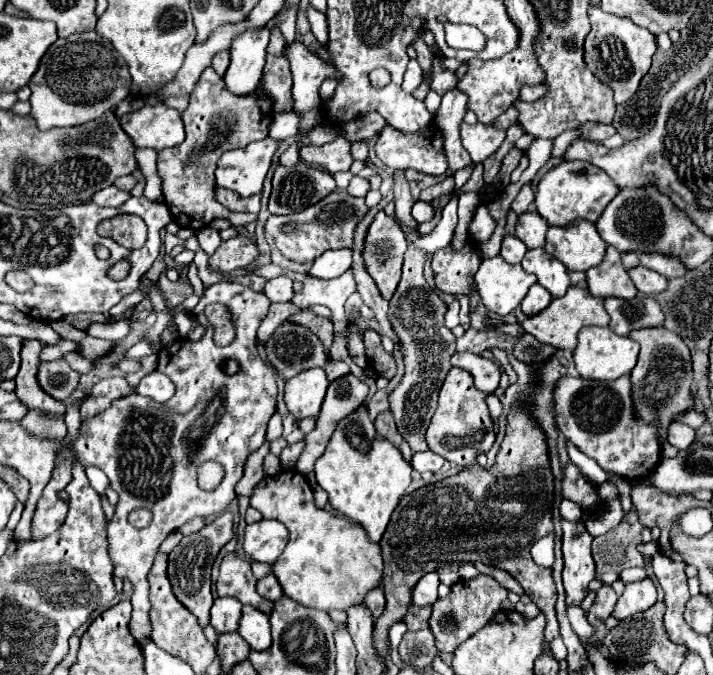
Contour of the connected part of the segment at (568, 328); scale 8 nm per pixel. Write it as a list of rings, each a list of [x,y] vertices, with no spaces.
[[[570,286],[562,298],[554,298],[548,308],[544,308],[540,314],[528,316],[520,326],[524,332],[532,334],[542,344],[550,344],[550,346],[560,348],[560,350],[574,350],[576,336],[578,336],[580,328],[584,328],[584,326],[608,326],[608,322],[610,320],[608,320],[608,312],[604,310],[602,298],[592,296],[584,288]]]

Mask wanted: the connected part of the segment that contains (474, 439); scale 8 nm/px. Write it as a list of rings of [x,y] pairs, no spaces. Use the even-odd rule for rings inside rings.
[[[452,368],[440,388],[440,402],[426,432],[428,448],[448,462],[470,466],[476,462],[480,452],[488,452],[492,448],[494,438],[496,434],[492,430],[492,418],[482,392],[472,384],[472,376],[468,376],[468,372]]]

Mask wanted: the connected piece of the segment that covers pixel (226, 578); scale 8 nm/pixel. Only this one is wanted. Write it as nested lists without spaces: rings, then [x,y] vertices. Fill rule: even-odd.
[[[236,554],[224,556],[216,590],[218,596],[234,596],[242,604],[250,604],[266,614],[270,614],[274,608],[274,602],[256,592],[256,576],[250,570],[250,562],[240,560]]]

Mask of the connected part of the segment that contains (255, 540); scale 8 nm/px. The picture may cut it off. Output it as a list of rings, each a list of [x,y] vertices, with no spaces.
[[[260,520],[246,526],[244,552],[256,560],[272,564],[288,544],[288,530],[278,520]]]

